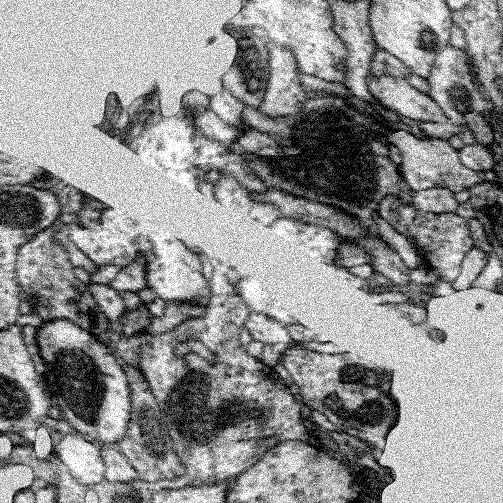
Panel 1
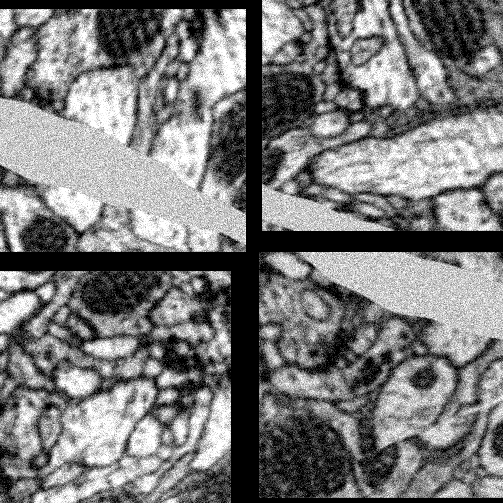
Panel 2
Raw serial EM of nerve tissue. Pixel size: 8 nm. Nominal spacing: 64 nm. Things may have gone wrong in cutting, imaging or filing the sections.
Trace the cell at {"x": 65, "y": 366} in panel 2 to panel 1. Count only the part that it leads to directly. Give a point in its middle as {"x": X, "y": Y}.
{"x": 440, "y": 201}

